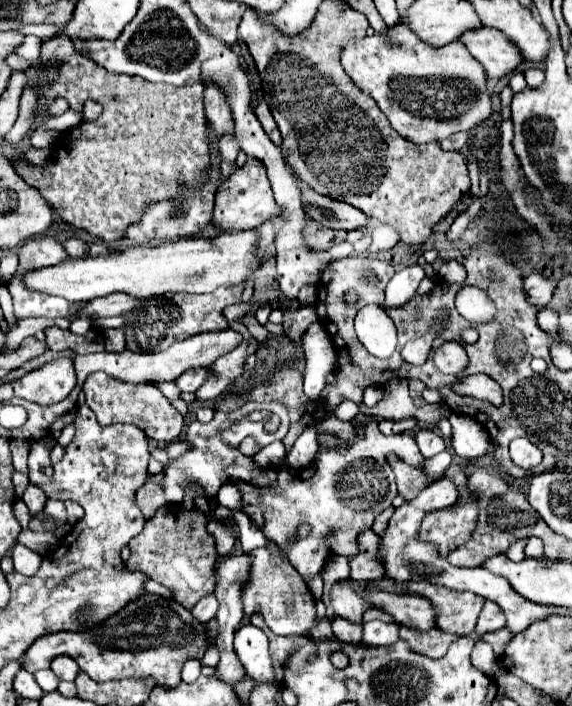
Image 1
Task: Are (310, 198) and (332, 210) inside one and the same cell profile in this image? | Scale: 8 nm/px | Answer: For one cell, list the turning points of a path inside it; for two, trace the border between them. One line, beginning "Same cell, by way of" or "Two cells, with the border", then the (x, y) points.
Same cell, by way of (323, 203)

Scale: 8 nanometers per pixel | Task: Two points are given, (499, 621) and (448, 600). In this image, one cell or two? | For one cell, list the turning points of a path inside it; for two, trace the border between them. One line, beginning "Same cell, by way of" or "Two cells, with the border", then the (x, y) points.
Two cells, with the border (475, 631), (476, 623), (479, 614), (483, 609), (485, 600)

